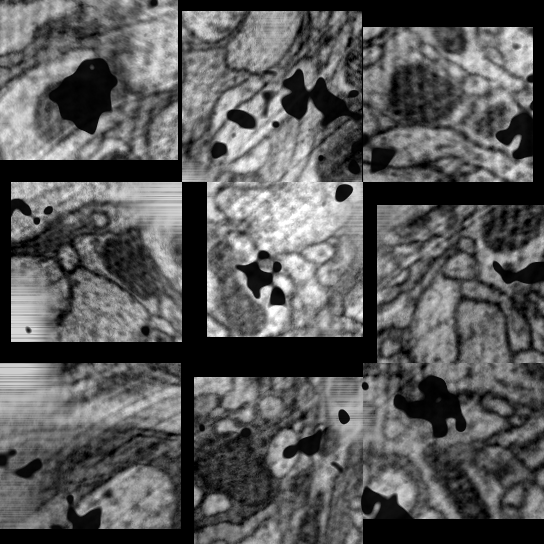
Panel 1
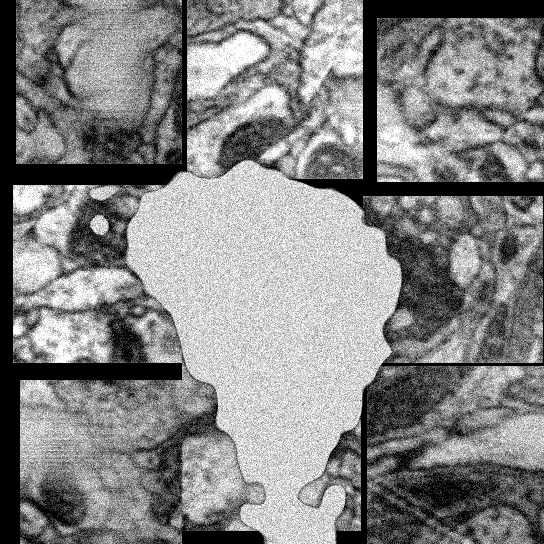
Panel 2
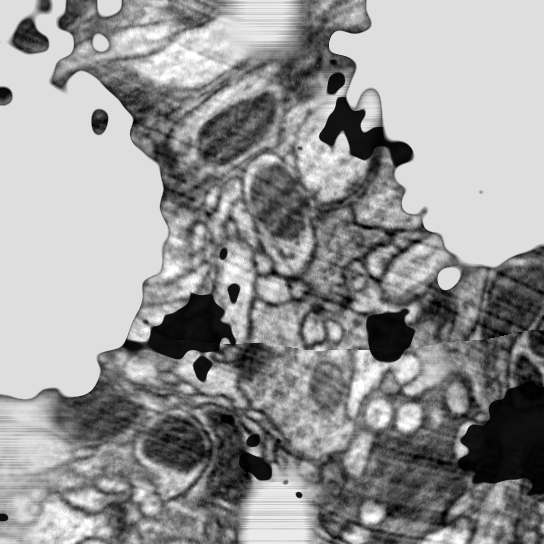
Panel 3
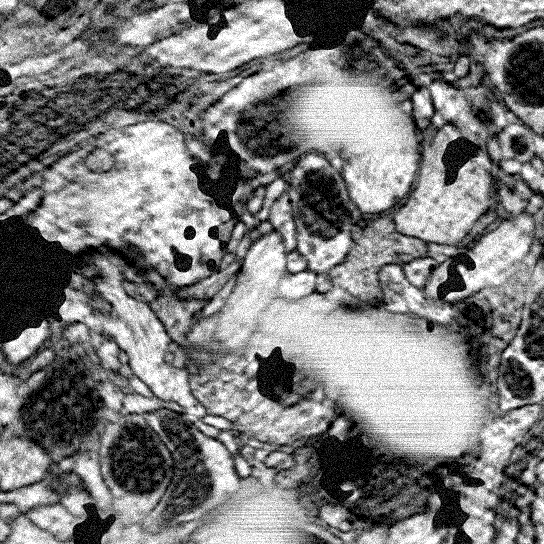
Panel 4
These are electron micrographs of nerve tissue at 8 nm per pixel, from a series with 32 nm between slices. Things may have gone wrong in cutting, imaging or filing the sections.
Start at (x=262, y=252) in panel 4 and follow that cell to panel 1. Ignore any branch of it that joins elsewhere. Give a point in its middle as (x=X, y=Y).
(x=432, y=345)

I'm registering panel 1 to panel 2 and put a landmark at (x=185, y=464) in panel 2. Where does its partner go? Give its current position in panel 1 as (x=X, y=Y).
(x=170, y=127)

